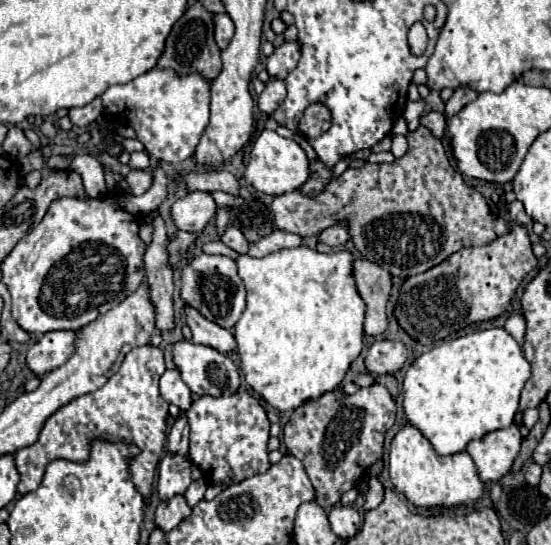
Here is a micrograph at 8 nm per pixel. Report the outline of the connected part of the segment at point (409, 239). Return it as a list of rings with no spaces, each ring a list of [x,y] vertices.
[[[420,126],[416,132],[408,132],[408,152],[394,160],[392,164],[366,164],[362,168],[348,168],[340,178],[332,180],[320,194],[308,196],[302,190],[294,190],[288,194],[280,194],[272,202],[274,212],[274,230],[284,230],[292,234],[312,236],[322,232],[324,228],[340,222],[340,218],[348,218],[350,234],[354,246],[360,250],[364,258],[382,266],[392,276],[408,278],[414,274],[422,274],[432,266],[444,262],[450,254],[468,248],[488,244],[492,238],[510,230],[510,222],[494,220],[490,214],[488,202],[484,204],[484,196],[474,188],[466,186],[462,176],[450,166],[442,142],[432,136],[432,132]]]

